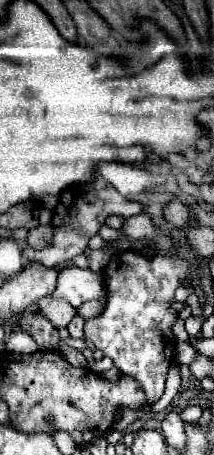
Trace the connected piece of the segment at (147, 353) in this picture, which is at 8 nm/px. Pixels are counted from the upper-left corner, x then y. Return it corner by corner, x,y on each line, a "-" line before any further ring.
133,250
117,252
105,268
107,306
97,318
85,322
85,338
109,356
123,376
141,384
147,402
153,404
163,396
167,370
175,358
175,336
171,332
177,310
171,306
175,290
191,274
185,260
155,254
151,258

